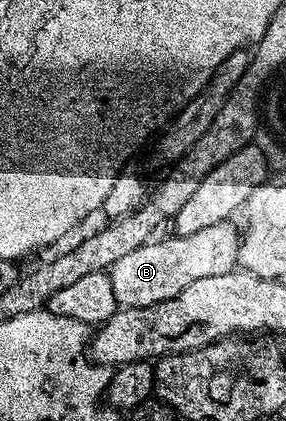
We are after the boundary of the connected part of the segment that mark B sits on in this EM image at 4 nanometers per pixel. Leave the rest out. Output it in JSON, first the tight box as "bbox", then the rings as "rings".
{"bbox":[108,222,240,308],"rings":[[[225,222],[206,226],[206,230],[198,230],[194,234],[185,236],[169,235],[169,240],[153,239],[147,244],[138,246],[138,250],[130,250],[130,254],[125,254],[123,258],[118,258],[108,269],[109,284],[112,287],[112,294],[120,308],[145,308],[154,306],[163,300],[174,298],[190,282],[198,282],[198,278],[214,278],[214,274],[226,274],[237,267],[240,255],[240,237],[235,223]]]}

